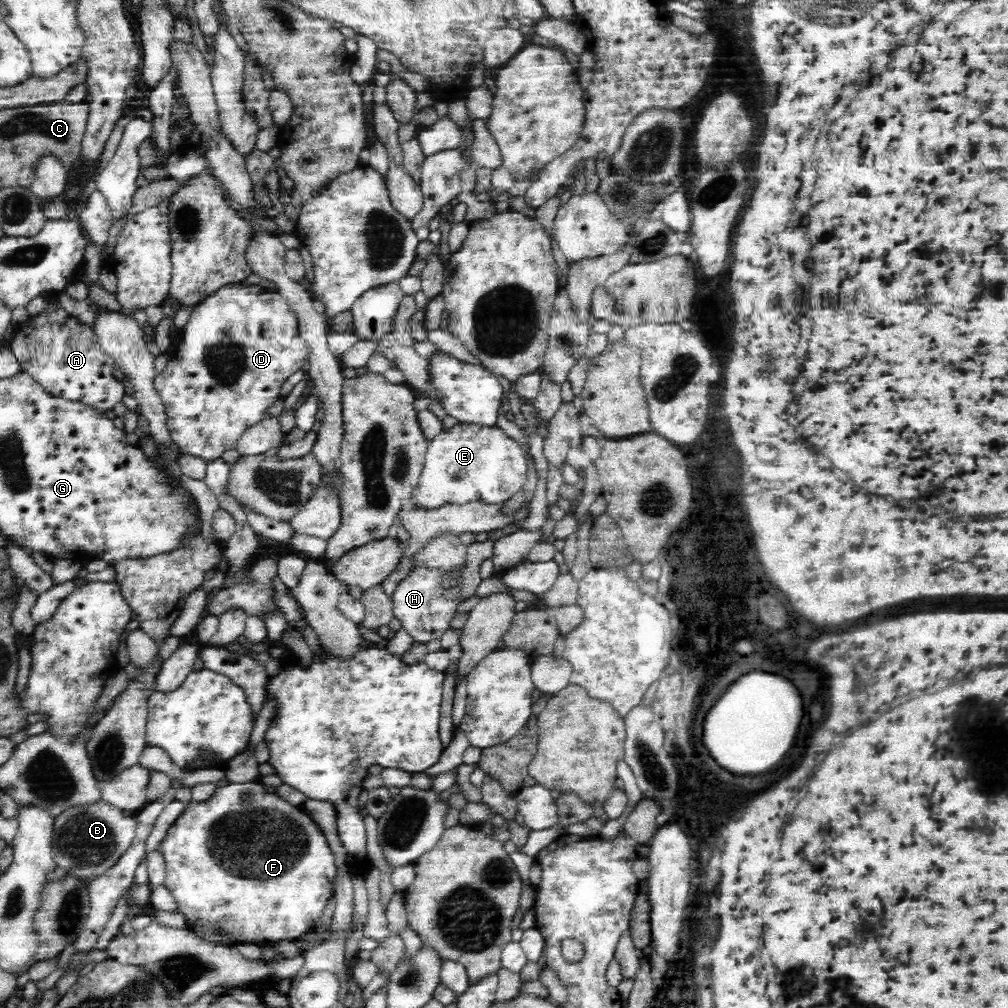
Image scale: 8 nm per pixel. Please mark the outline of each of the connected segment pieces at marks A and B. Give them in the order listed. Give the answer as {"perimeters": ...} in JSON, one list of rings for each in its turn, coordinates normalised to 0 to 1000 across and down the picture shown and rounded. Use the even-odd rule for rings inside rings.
{"perimeters":[[[[61,304],[52,310],[32,313],[24,323],[26,327],[14,329],[12,351],[17,355],[21,368],[27,369],[50,391],[102,409],[113,405],[125,392],[114,357],[97,344],[92,325],[67,313]]],[[[103,796],[71,801],[53,817],[53,855],[59,866],[70,866],[80,873],[103,867],[125,845],[133,831],[136,810],[125,810],[120,803]]]]}

